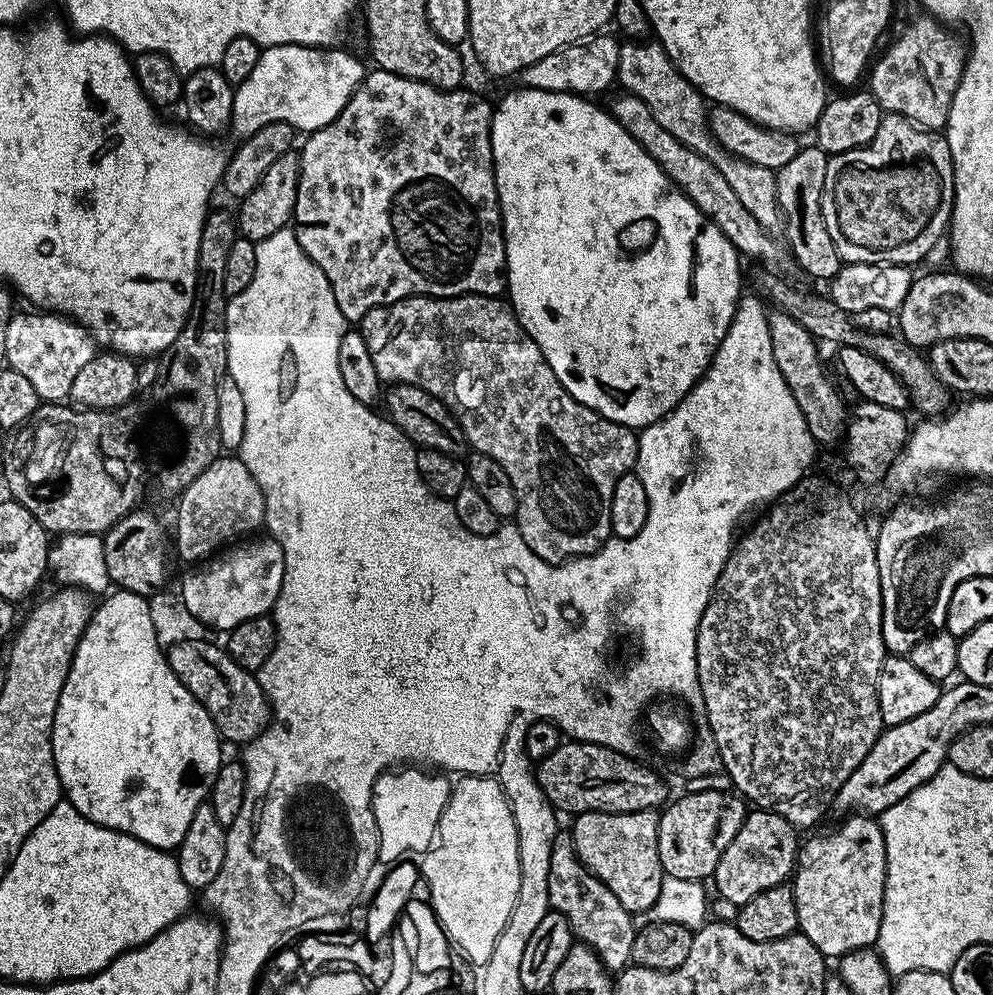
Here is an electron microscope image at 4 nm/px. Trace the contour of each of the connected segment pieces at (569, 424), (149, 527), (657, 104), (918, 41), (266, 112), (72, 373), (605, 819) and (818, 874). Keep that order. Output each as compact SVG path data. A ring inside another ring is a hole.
M464 296L464 304L468 304L468 308L464 308L464 312L468 312L468 324L464 324L464 332L468 332L468 372L464 372L464 376L460 376L460 384L456 384L456 388L452 388L452 384L444 384L444 392L452 392L452 396L448 396L447 411L451 412L459 422L460 429L464 432L464 438L468 441L469 449L494 458L494 462L498 462L498 466L502 466L502 470L506 470L506 474L510 478L510 486L514 486L514 494L518 498L514 526L522 534L526 546L530 546L530 550L534 550L534 554L538 554L538 558L549 560L551 564L574 560L577 556L588 556L591 552L597 552L612 536L610 498L614 494L614 486L618 482L618 478L622 478L622 474L631 472L636 467L637 433L625 424L607 420L602 414L577 402L564 389L562 382L558 382L558 378L554 374L554 370L550 370L542 350L517 320L516 313L505 301L504 304L502 301L503 299L494 296Z
M128 512L103 533L106 570L117 589L133 592L145 598L152 595L168 580L170 536L164 533L160 520L152 512Z
M628 40L621 43L620 61L618 62L618 70L616 71L619 87L625 92L632 92L638 98L642 98L642 102L646 102L646 106L650 106L650 114L654 114L654 118L658 118L658 123L664 129L670 130L670 134L674 134L674 138L678 138L678 142L682 142L684 146L690 146L690 150L694 150L699 156L709 160L720 171L722 178L726 178L726 182L730 182L734 194L738 194L742 206L746 206L746 210L750 210L750 214L754 214L754 218L758 218L758 222L762 222L762 226L766 230L776 230L776 227L780 224L780 220L782 224L782 213L778 206L776 172L766 166L754 166L754 162L746 162L742 158L738 158L733 152L727 152L716 141L708 125L709 105L706 103L704 97L701 96L700 91L676 69L674 62L665 54L664 48L659 42L648 43L644 40Z
M924 14L921 20L916 20L888 49L880 61L877 59L871 65L872 85L870 91L885 113L893 112L911 120L913 124L925 130L940 130L947 125L950 102L954 98L954 90L964 73L966 59L965 45L960 45L956 36L951 36L949 29L939 20Z
M274 44L265 47L250 78L235 85L231 131L236 131L237 137L247 138L262 131L267 124L287 124L292 130L301 128L304 134L317 132L342 114L365 75L363 62L343 52L340 46L311 48L305 44Z
M28 310L25 316L13 315L6 326L7 367L18 370L34 385L41 401L60 402L67 397L74 378L86 362L97 355L98 345L87 328L63 314L41 314Z
M581 812L570 827L572 845L584 868L606 886L626 911L644 912L654 902L664 881L664 867L658 858L659 815L651 812Z
M852 814L841 828L829 836L812 836L803 841L794 869L794 891L798 906L799 931L825 958L839 958L860 948L871 949L878 938L884 917L884 887L886 886L886 842L879 819L868 814Z

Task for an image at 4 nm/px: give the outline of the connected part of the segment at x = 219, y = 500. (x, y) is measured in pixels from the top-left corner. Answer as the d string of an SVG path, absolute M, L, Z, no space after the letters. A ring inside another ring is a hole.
M232 454L217 456L214 462L206 466L206 470L202 470L202 474L198 474L198 478L194 478L194 482L190 482L190 486L179 493L178 500L174 552L184 560L203 561L219 553L229 542L247 537L244 536L247 532L264 524L262 490L250 470L246 470L243 462Z

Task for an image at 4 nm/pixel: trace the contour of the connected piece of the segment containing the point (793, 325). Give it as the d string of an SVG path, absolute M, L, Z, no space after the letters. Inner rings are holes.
M779 310L769 311L768 325L770 350L774 350L774 362L778 362L778 370L790 394L794 394L798 410L802 410L802 418L806 418L806 426L813 440L821 445L828 444L831 440L839 441L846 431L846 408L844 412L844 400L836 393L836 384L824 369L824 360L816 349L816 337L808 333L802 322Z

